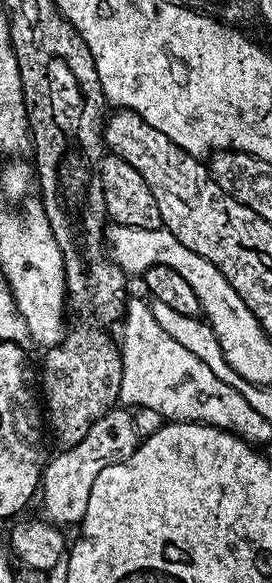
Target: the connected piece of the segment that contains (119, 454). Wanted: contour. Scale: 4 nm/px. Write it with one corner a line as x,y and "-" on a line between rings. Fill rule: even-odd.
116,407
109,410
101,419
89,427
85,436
78,438
75,445
68,453
60,455
56,461
48,460
43,467
41,478
41,497
43,493
43,509
46,518
56,526
71,525
82,522
84,502
81,499
87,498
97,475
107,465
115,461
123,461
140,443
140,438
133,427
133,417
126,408
-
59,469
63,469
63,493
55,493
55,480
59,477

